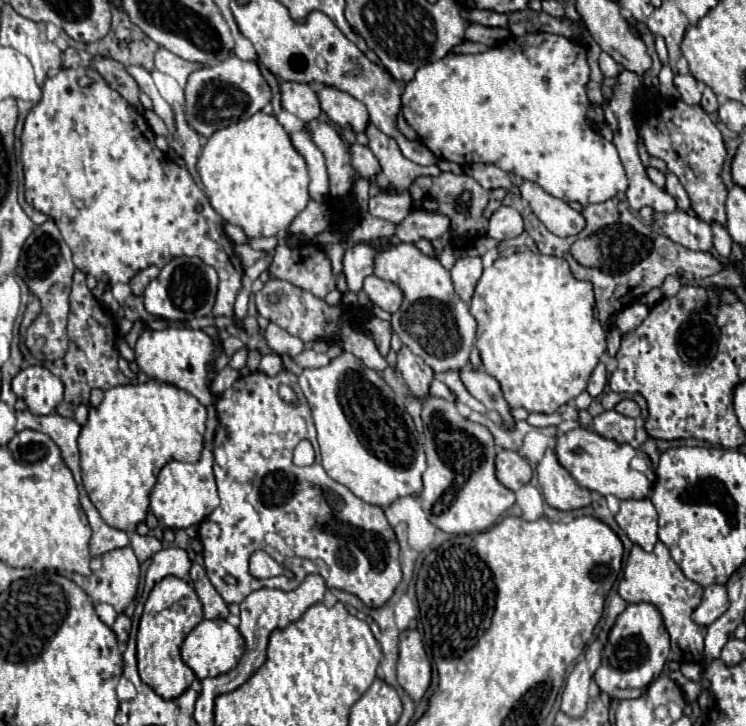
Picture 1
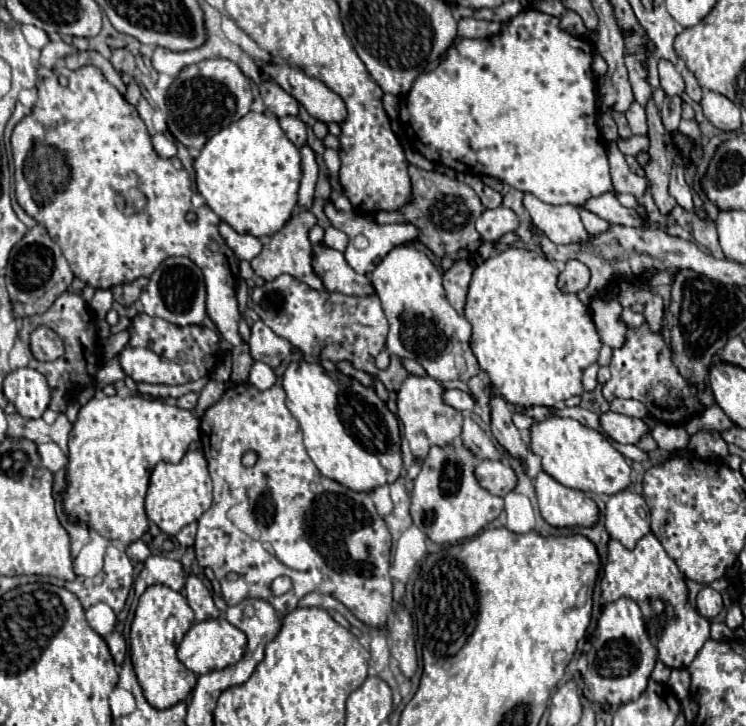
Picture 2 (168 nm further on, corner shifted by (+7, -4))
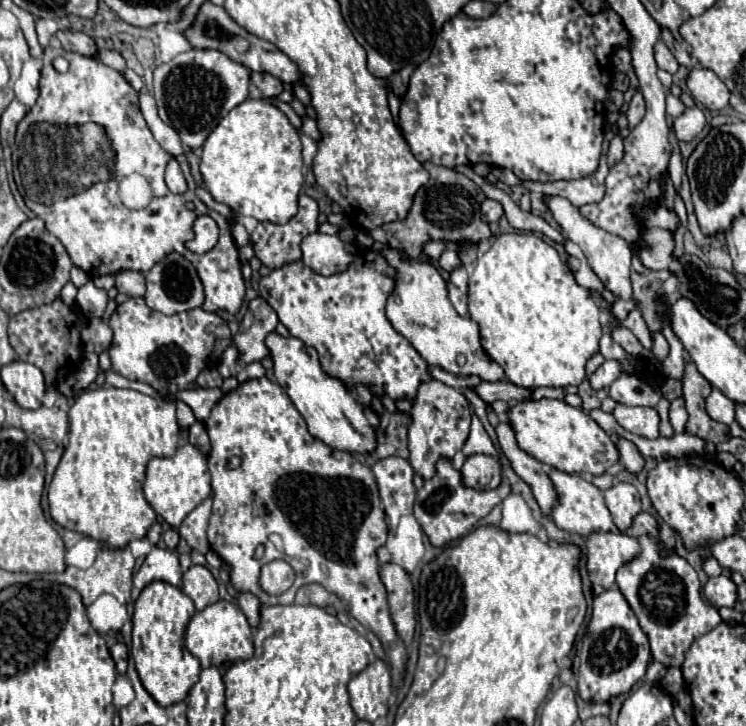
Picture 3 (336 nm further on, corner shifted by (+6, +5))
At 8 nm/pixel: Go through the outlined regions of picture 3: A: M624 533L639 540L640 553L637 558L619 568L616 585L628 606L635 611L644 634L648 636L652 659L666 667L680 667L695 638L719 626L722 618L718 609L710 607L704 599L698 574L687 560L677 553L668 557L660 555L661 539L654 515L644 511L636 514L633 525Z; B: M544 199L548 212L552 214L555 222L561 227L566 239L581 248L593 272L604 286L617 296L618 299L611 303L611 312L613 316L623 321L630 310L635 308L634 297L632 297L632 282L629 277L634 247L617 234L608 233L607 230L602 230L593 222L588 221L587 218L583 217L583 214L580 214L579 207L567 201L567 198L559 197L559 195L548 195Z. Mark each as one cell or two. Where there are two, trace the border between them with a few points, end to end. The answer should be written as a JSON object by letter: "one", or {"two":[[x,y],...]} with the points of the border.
{"A":"one","B":"one"}

